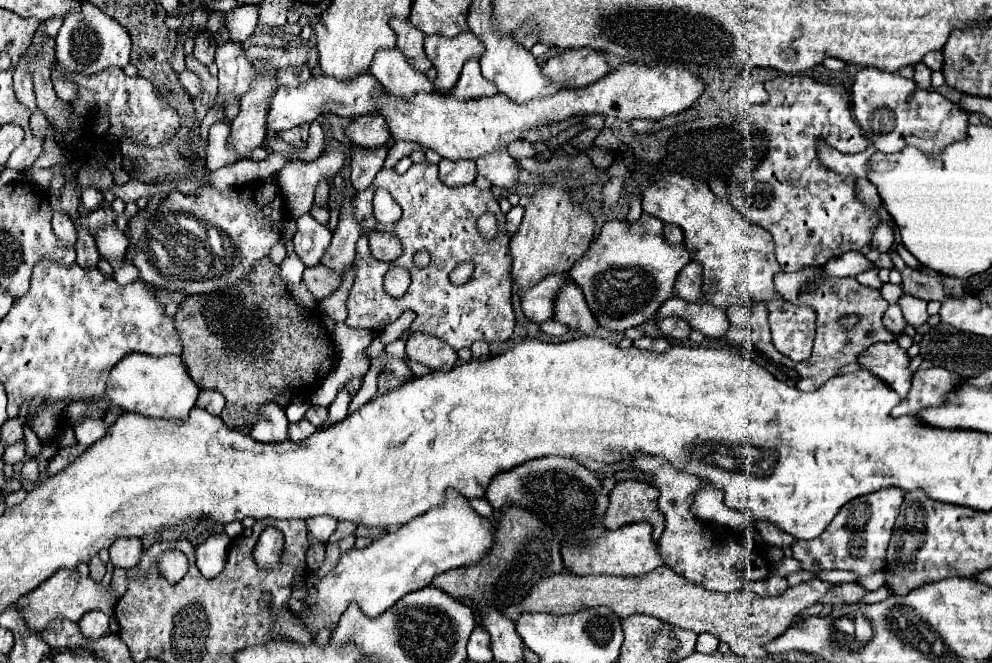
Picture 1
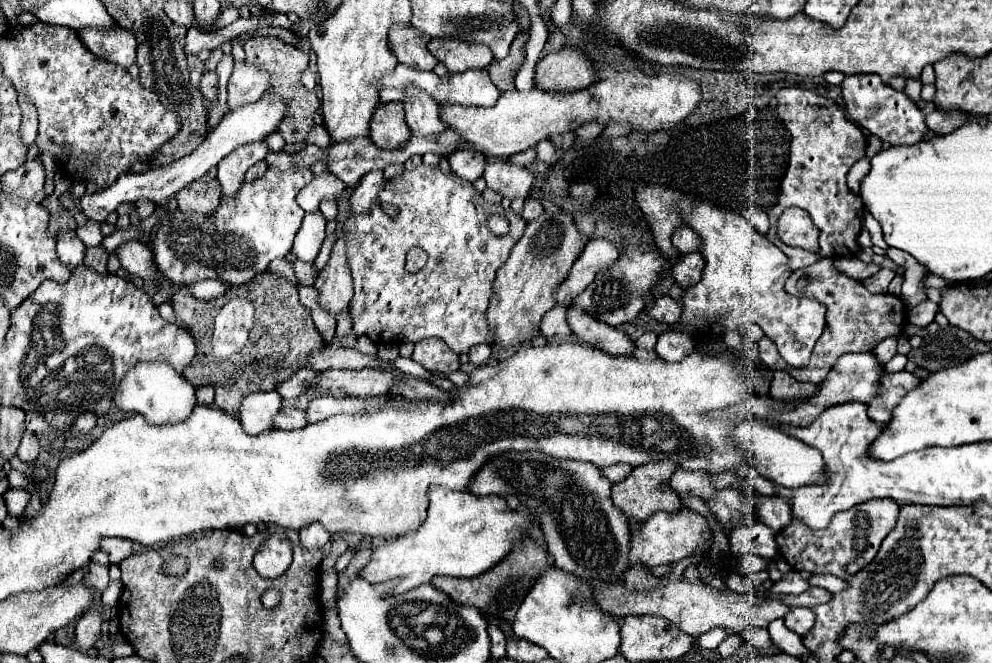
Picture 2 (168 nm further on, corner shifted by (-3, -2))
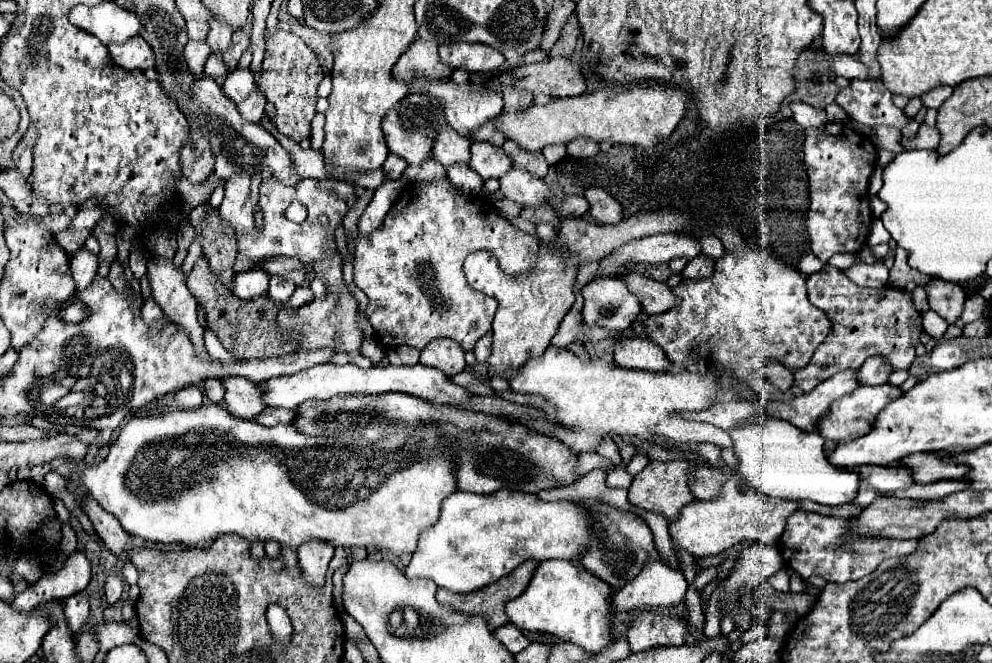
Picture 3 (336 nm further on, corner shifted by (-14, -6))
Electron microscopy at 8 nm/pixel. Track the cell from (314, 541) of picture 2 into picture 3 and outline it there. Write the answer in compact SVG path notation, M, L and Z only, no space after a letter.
M311 540L297 548L297 556L307 582L311 582L313 586L323 586L327 566L333 558L333 546L329 542Z

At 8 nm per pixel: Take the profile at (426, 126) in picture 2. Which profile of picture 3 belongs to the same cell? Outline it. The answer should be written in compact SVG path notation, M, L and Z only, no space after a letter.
M441 124L441 128L437 130L435 144L433 144L433 158L441 162L443 166L451 166L457 162L467 164L471 158L469 146L471 146L469 138L463 138L461 134L455 134L451 126Z

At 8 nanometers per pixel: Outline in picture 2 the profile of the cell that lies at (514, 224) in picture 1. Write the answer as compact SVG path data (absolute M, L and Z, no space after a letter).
M526 198L526 204L524 204L524 212L522 212L522 218L524 220L536 220L540 214L544 212L540 200L534 200L534 198Z

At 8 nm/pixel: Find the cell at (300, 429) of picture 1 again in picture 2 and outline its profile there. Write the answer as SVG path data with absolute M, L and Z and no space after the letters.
M282 408L274 418L272 418L274 426L280 430L300 430L304 428L308 422L304 418L302 410L296 408Z

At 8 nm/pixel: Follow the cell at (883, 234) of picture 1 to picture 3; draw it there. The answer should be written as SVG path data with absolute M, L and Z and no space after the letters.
M931 278L929 282L923 284L927 296L929 296L929 306L935 310L939 316L947 320L947 324L953 324L963 310L963 302L967 298L965 288L957 282L943 282L941 278Z

